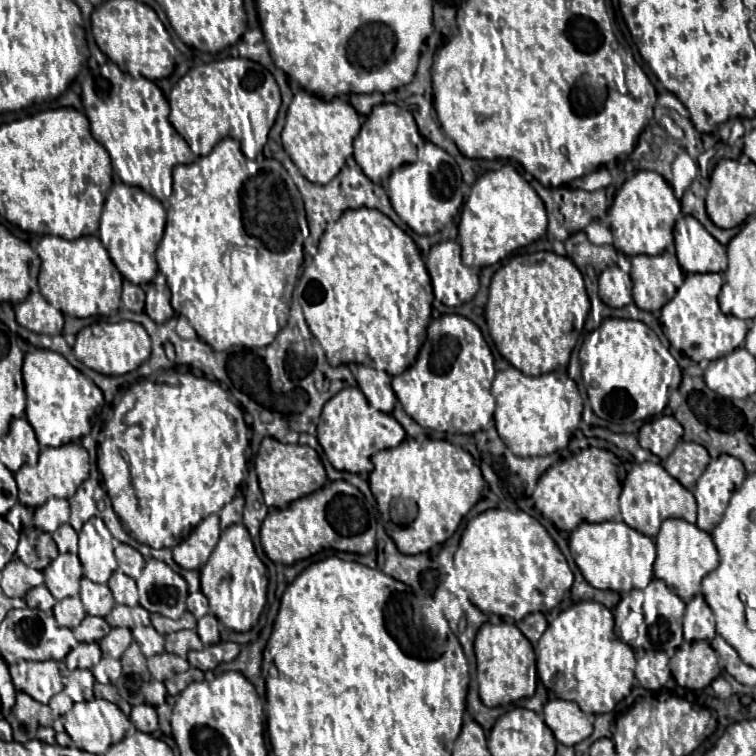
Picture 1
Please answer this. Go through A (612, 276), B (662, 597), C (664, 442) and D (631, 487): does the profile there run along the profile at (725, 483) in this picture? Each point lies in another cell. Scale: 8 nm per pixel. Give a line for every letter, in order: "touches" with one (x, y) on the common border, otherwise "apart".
A: apart
B: apart
C: apart
D: touches (696, 505)

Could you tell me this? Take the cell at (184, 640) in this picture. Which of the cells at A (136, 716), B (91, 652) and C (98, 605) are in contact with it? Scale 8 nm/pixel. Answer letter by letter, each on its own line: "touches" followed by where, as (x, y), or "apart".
A: apart
B: apart
C: apart

